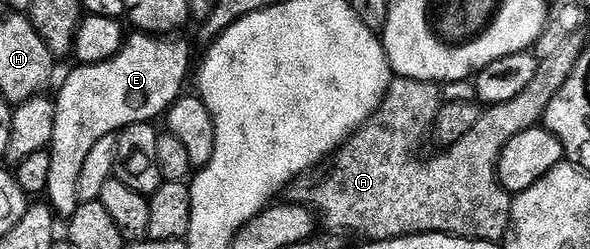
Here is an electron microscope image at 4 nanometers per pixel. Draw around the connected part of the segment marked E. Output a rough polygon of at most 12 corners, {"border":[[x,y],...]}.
{"border":[[142,30],[74,67],[47,200],[77,211],[99,138],[164,117],[186,91],[188,42]]}

